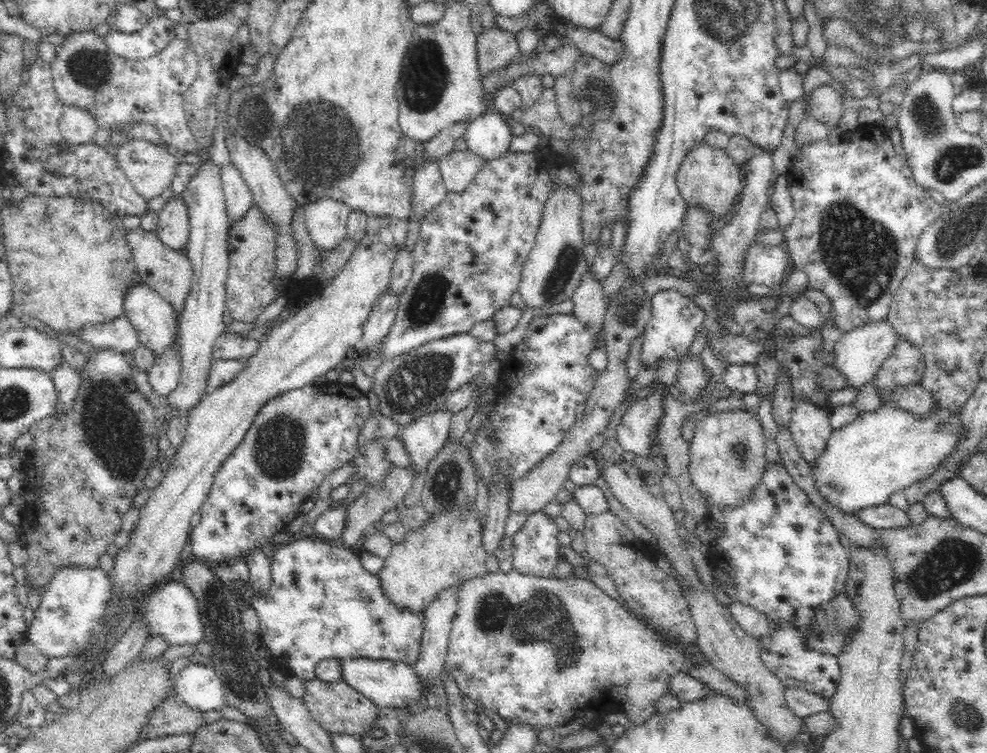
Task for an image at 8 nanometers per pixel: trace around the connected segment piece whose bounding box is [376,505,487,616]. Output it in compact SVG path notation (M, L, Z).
M474 505L470 512L450 512L430 518L420 532L407 532L404 541L393 546L376 575L383 592L399 610L410 610L425 616L426 608L440 598L440 592L487 572L476 510Z

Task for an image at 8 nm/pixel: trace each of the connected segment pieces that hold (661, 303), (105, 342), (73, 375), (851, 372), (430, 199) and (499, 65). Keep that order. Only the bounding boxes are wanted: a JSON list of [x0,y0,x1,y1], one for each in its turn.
[[640,289,704,367],[76,314,139,352],[50,360,81,414],[834,318,900,388],[411,158,447,216],[477,30,520,80]]

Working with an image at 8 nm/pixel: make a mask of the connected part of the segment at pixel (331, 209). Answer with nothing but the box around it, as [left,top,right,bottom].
[304,198,351,250]

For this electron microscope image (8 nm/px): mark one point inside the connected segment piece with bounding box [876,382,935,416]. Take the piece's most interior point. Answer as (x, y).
(914, 398)

